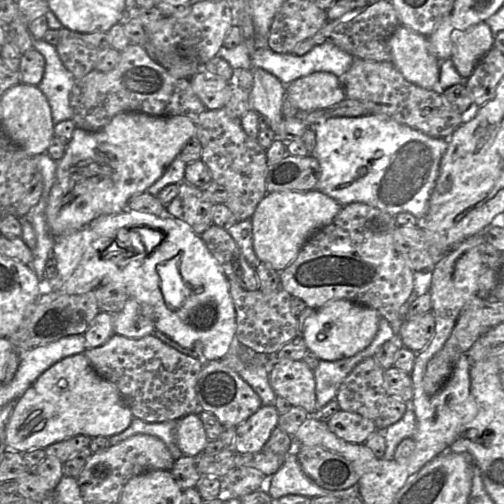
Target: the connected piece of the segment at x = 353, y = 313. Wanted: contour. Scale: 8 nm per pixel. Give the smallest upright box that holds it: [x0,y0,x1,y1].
[302,300,380,361]

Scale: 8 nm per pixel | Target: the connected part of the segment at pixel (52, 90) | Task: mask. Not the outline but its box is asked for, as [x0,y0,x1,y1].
[33,39,74,124]

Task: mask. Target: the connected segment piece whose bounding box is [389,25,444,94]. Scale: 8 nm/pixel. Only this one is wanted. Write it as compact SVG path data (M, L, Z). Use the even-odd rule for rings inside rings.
M400 25L389 39L391 62L409 82L443 94L438 85L440 60L430 51L427 36Z

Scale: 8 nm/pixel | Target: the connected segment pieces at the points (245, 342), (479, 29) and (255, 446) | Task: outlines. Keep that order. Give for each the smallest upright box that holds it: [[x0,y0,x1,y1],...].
[[229,281,300,357],[451,22,494,79],[233,405,279,454]]

